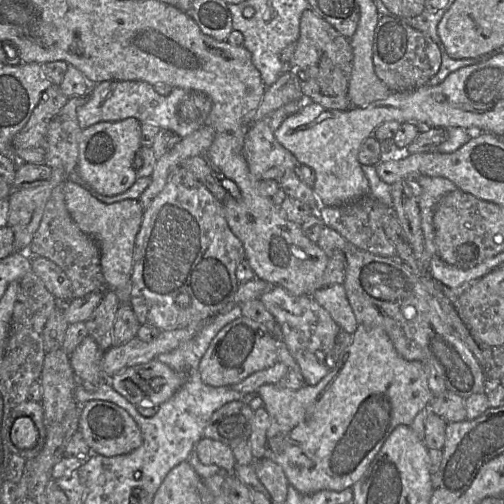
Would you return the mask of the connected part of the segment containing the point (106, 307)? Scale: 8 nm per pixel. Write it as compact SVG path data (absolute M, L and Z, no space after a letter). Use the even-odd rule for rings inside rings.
M108 289L100 303L85 322L88 335L94 338L103 351L113 347L113 329L120 301L115 291Z

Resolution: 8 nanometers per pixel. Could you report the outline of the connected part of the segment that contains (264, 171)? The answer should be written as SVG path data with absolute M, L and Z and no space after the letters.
M306 99L290 102L250 126L245 136L243 154L251 174L257 180L262 181L268 179L279 181L286 173L290 173L291 171L295 172L296 167L300 165L294 155L276 140L275 132L285 119L298 113L306 102Z

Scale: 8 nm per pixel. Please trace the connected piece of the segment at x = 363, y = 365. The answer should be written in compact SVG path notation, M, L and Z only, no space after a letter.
M358 325L352 334L350 345L338 355L334 367L317 384L304 384L297 390L282 388L278 384L265 384L258 388L257 393L263 399L264 407L270 418L265 457L279 464L283 468L289 484L303 494L311 494L320 490L342 491L352 487L362 478L393 430L402 424L410 426L420 411L429 409L430 402L434 398L429 388L427 366L421 361L408 361L401 357L382 328L371 328L364 325Z

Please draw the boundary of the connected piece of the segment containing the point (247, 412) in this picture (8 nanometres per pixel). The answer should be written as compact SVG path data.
M242 400L228 402L212 414L203 437L220 441L232 448L249 439L253 413L251 406Z

